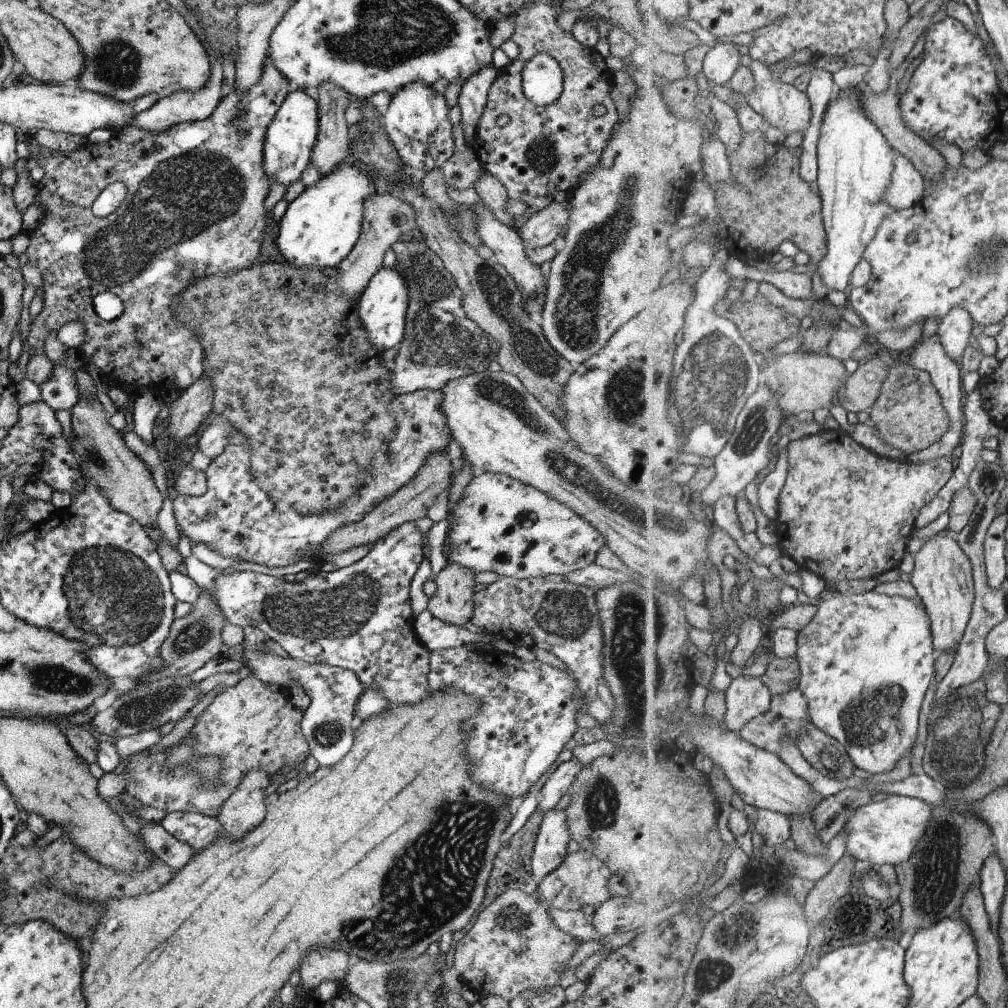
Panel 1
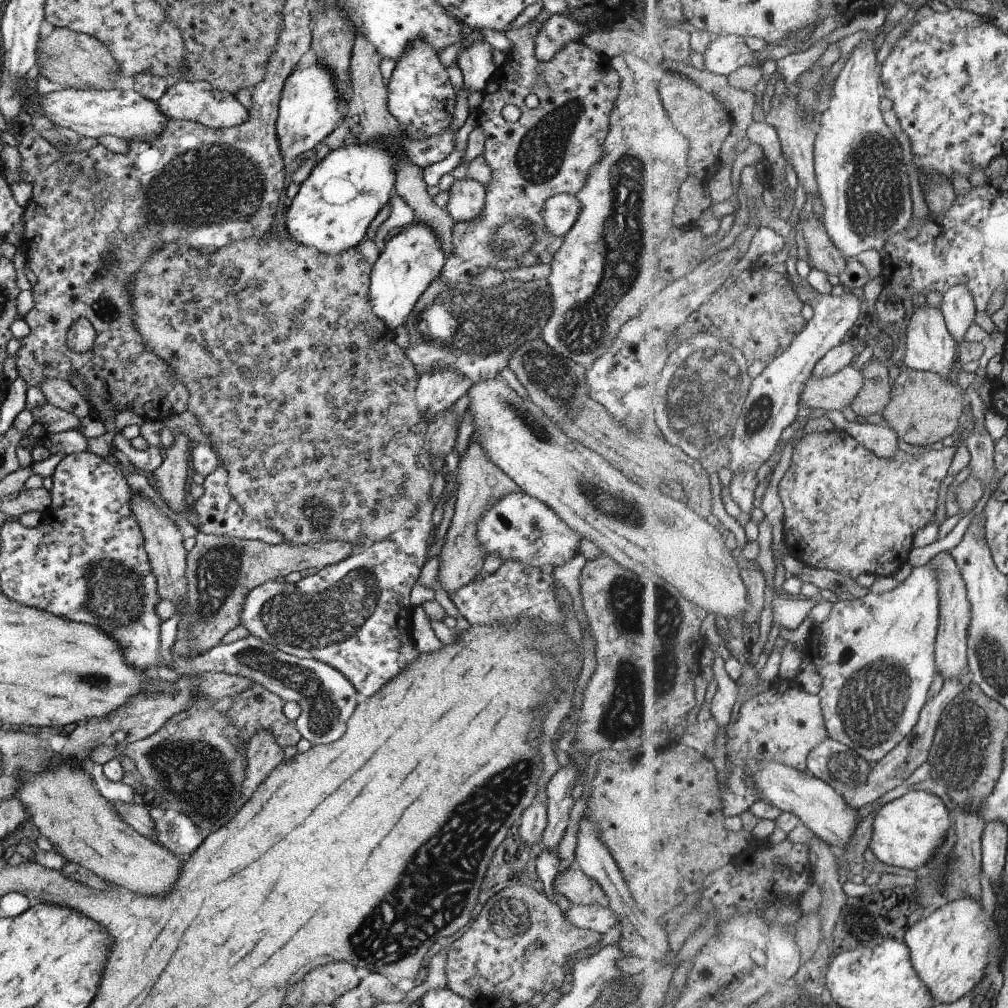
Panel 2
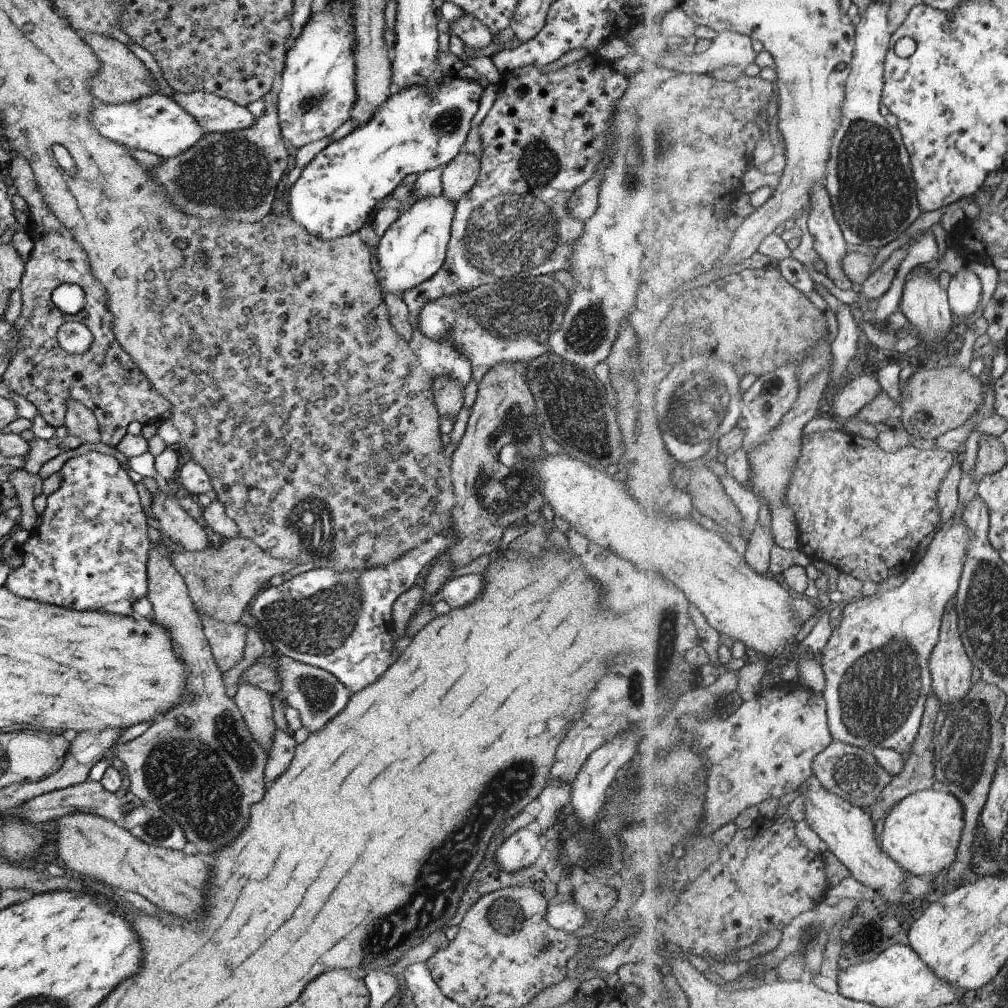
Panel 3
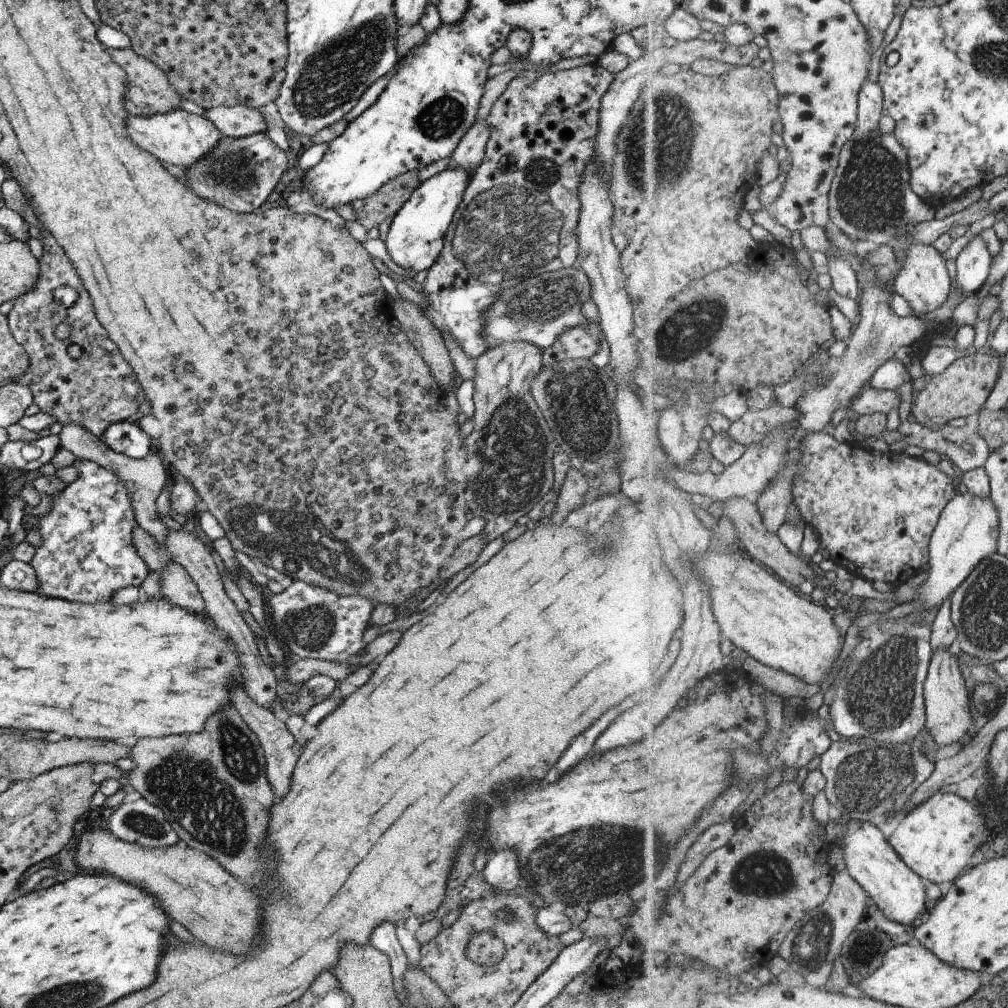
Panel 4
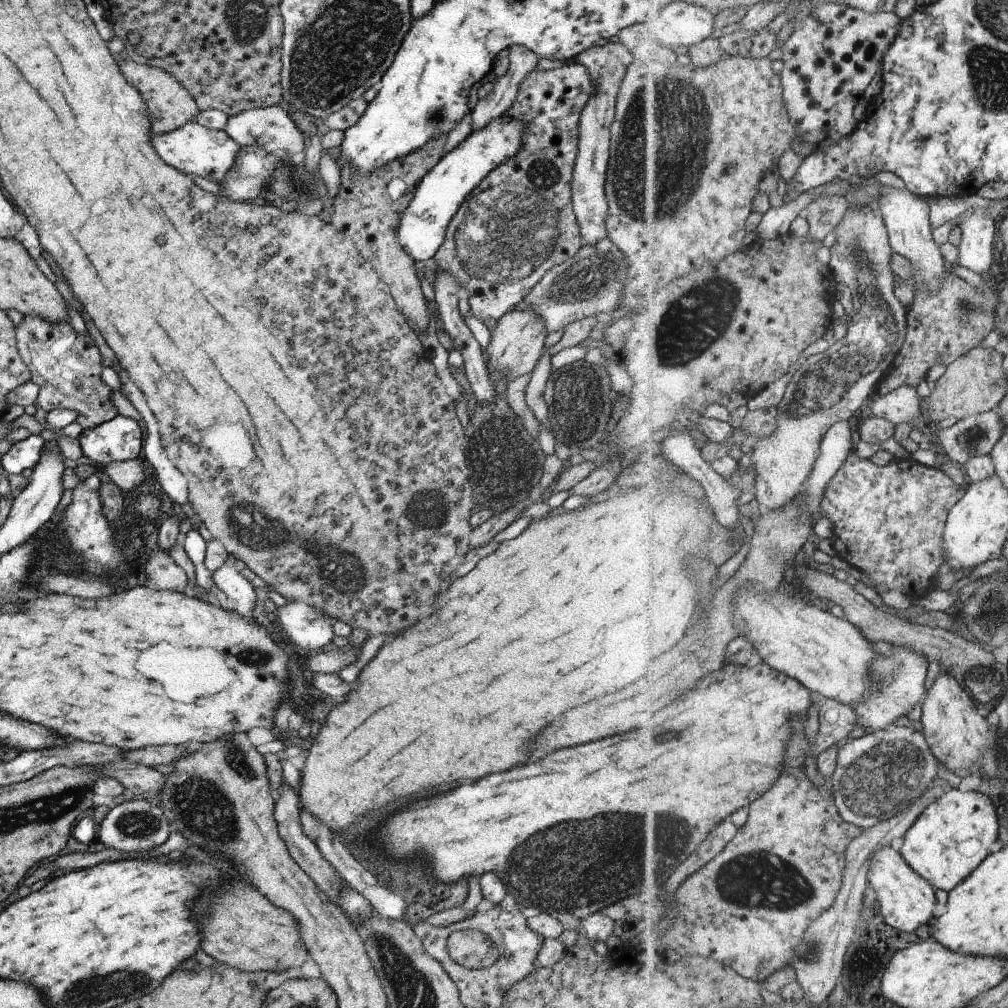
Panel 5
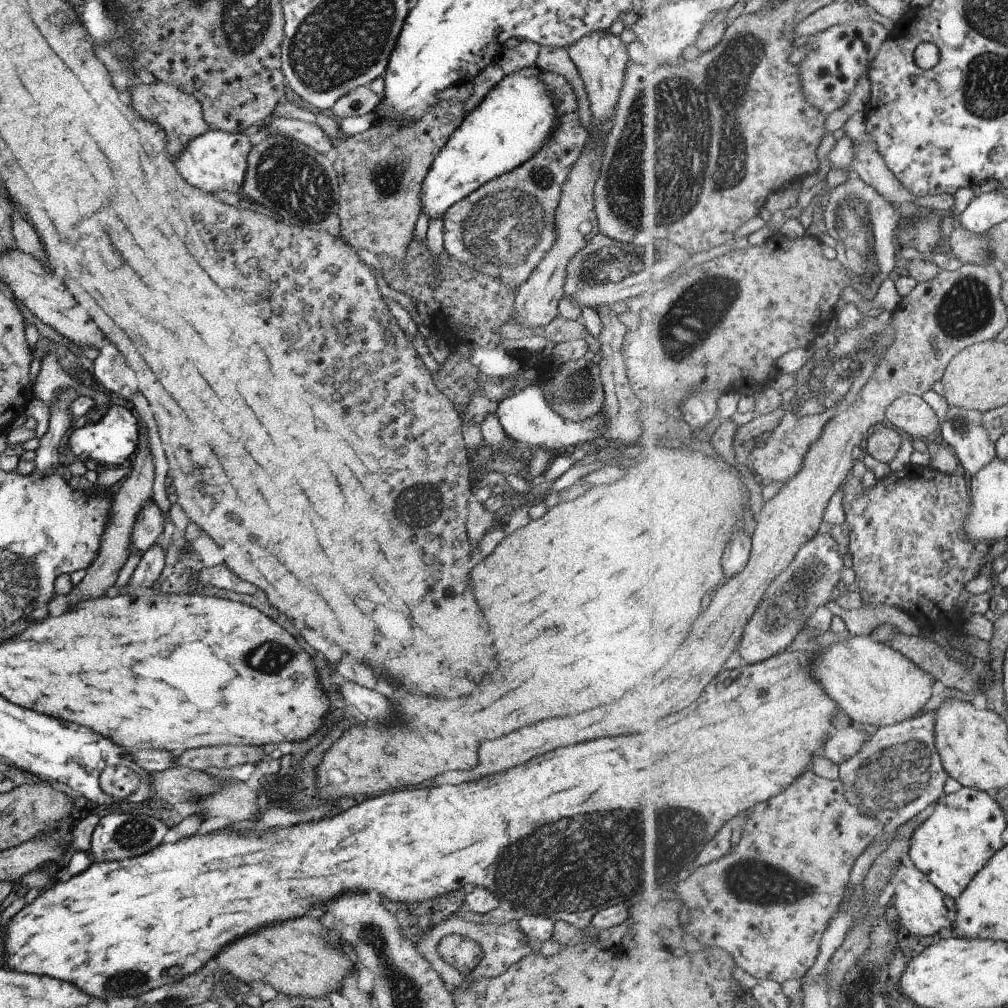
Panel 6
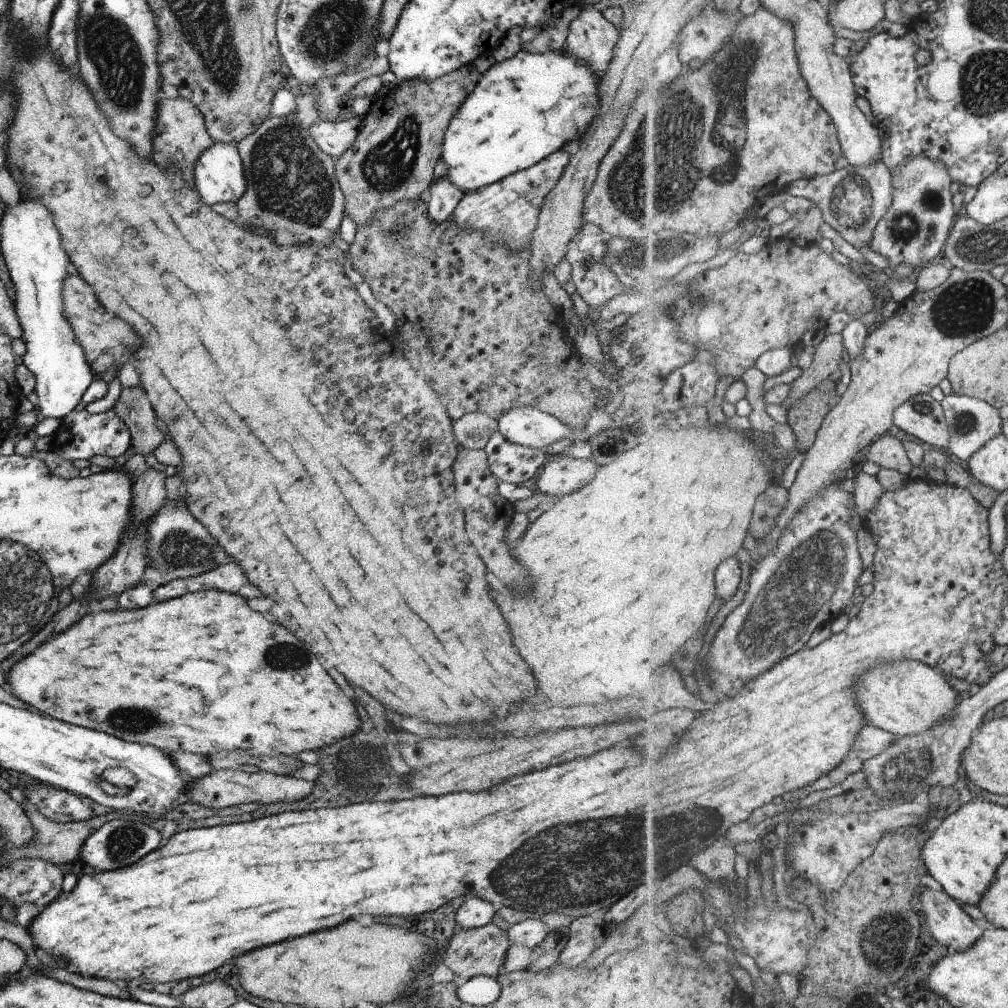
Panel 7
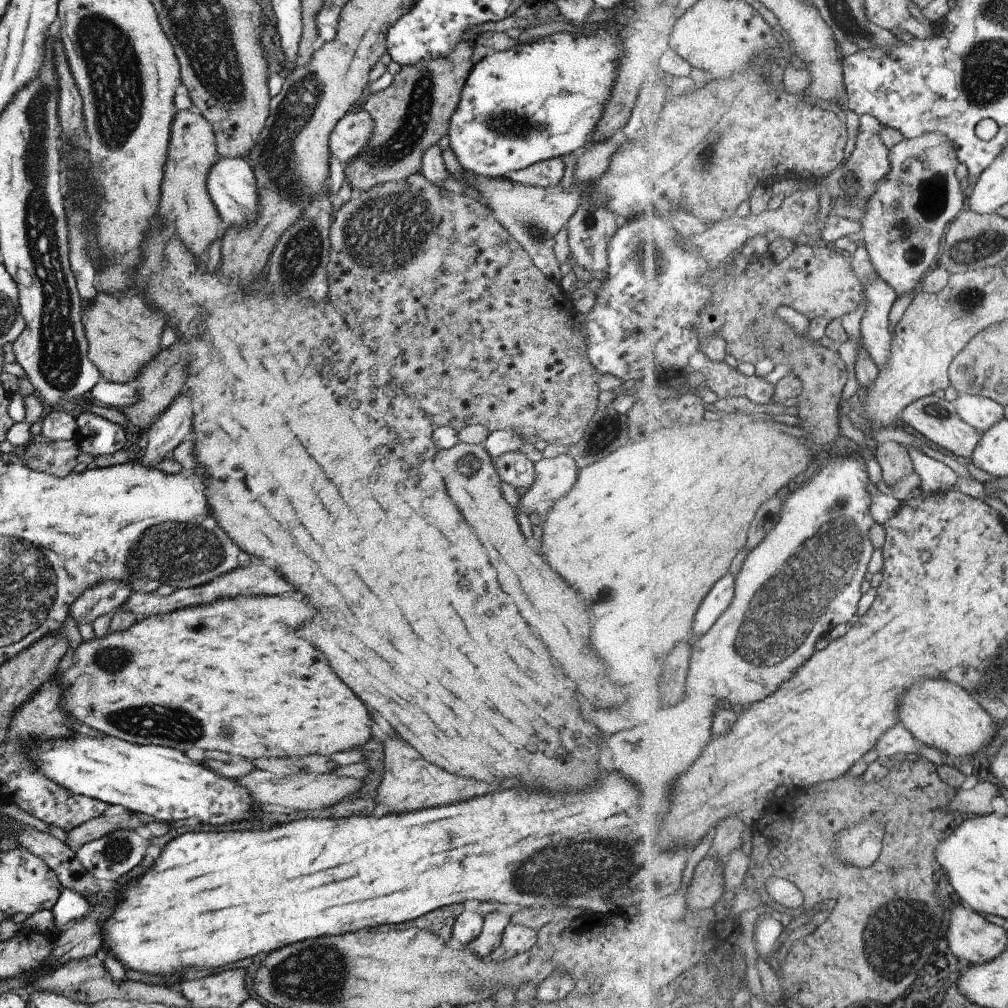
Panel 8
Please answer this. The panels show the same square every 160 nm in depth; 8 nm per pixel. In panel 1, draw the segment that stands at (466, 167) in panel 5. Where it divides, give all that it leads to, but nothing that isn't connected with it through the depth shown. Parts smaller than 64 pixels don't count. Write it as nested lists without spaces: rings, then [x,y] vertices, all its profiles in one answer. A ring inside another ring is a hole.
[[[381,267],[375,272],[357,298],[356,305],[368,339],[379,352],[401,342],[408,310],[408,292],[404,276],[395,267]]]

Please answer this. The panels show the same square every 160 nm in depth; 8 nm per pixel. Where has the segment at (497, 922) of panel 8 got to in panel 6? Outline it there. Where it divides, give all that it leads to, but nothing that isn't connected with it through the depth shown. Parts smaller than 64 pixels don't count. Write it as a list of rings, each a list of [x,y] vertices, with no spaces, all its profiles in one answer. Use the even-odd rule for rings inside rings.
[[[453,916],[448,920],[442,921],[438,925],[434,925],[426,932],[422,932],[419,938],[414,937],[415,947],[420,955],[430,964],[430,967],[441,977],[441,980],[448,987],[466,987],[473,979],[496,977],[498,974],[505,972],[507,968],[514,965],[518,960],[533,952],[526,946],[524,935],[517,926],[517,922],[509,922],[503,924],[497,923],[476,923],[467,921],[459,916]],[[424,935],[424,936],[423,936]],[[447,935],[461,935],[471,939],[480,948],[480,959],[475,968],[469,973],[462,975],[457,972],[452,966],[449,966],[437,952],[438,944],[443,937]]]

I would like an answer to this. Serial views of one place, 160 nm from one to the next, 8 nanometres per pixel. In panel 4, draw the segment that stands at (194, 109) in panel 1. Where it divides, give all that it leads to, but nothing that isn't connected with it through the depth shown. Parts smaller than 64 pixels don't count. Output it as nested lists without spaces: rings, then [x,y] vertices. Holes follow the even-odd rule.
[[[245,105],[214,106],[205,109],[209,119],[222,137],[240,139],[255,133],[266,133],[265,120],[256,108]]]

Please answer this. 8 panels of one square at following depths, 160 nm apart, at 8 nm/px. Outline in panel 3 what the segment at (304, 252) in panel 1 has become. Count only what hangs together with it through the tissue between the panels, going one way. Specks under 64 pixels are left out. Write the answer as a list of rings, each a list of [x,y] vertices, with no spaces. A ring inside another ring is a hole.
[[[448,71],[432,87],[409,85],[400,91],[391,92],[365,124],[330,142],[303,167],[300,176],[289,189],[289,216],[310,235],[323,240],[345,236],[355,232],[362,224],[368,224],[375,203],[391,194],[404,176],[444,167],[461,151],[462,144],[467,142],[469,124],[477,110],[482,91],[477,80],[461,78]]]

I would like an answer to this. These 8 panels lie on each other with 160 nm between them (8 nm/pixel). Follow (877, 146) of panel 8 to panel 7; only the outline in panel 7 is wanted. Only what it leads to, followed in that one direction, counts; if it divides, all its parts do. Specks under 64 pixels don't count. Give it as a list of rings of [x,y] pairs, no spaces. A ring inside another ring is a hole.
[[[883,154],[872,165],[849,164],[846,169],[847,174],[843,174],[843,180],[837,182],[835,194],[831,198],[831,208],[823,212],[823,215],[849,243],[869,248],[873,231],[893,202],[893,172],[885,164]]]

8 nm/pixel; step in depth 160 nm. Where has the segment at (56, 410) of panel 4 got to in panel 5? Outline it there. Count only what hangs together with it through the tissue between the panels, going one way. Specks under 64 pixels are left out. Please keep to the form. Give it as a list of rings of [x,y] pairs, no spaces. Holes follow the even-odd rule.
[[[25,315],[22,322],[14,328],[14,335],[16,336],[15,348],[18,350],[20,359],[29,369],[30,380],[38,386],[35,404],[47,413],[53,409],[77,411],[78,418],[75,421],[82,429],[95,428],[118,414],[109,401],[109,393],[112,390],[99,378],[102,367],[99,364],[99,351],[90,338],[77,336],[67,322],[47,321],[46,318],[37,315]]]

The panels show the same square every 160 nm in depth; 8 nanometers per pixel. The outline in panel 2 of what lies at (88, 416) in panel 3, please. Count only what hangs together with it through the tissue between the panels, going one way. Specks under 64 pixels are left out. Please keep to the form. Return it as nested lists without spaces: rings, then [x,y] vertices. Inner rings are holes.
[[[45,379],[40,384],[40,391],[47,403],[72,414],[75,418],[82,419],[91,412],[88,402],[67,381]]]

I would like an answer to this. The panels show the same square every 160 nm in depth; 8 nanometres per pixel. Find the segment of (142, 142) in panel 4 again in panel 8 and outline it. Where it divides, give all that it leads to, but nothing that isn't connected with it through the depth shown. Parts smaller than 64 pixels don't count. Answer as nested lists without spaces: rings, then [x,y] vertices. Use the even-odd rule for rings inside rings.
[[[223,157],[221,160],[218,158],[207,175],[206,189],[226,228],[249,227],[258,217],[258,192],[247,160],[237,157]]]

